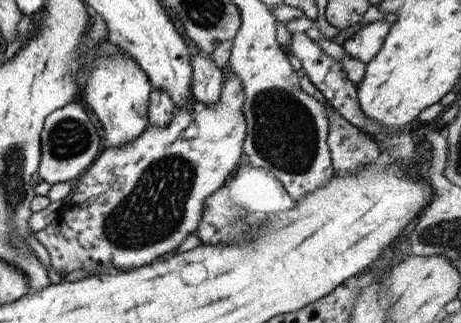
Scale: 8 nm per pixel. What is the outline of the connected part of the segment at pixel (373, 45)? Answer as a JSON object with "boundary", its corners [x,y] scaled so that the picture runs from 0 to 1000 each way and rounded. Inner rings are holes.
{"boundary":[[[837,59],[803,68],[742,139],[748,164],[783,192],[798,195],[835,133],[850,71]]]}

